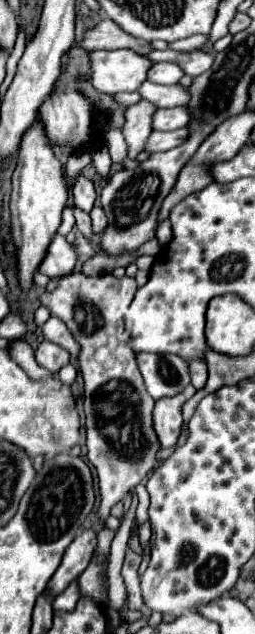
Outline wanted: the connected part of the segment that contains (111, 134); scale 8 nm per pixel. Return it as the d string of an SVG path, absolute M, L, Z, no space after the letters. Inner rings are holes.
M109 127L109 131L105 133L105 139L107 139L107 147L109 147L111 159L115 163L121 163L127 157L127 145L125 145L125 139L123 139L121 129Z

